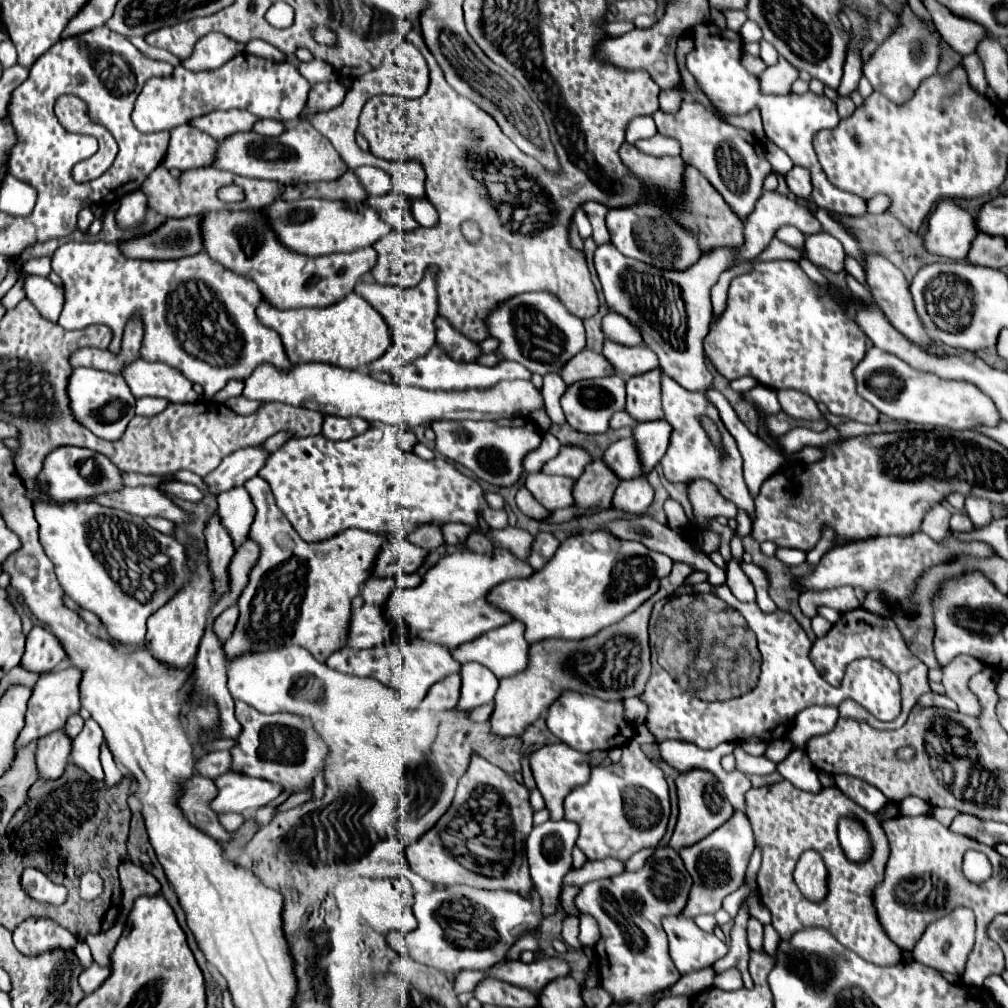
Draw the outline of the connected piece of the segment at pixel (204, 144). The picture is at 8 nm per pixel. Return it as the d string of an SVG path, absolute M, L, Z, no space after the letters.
M190 124L170 130L170 144L162 166L176 166L180 170L204 168L212 162L216 140L208 134L192 128Z

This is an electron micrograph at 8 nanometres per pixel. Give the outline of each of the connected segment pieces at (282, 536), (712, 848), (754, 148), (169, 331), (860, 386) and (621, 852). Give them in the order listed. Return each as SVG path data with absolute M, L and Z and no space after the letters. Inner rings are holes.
M250 478L244 488L250 492L256 506L256 518L248 538L260 546L260 558L256 560L256 566L252 566L248 584L238 598L240 616L232 638L224 642L226 660L230 662L236 654L256 650L304 646L318 662L326 662L326 658L344 644L350 602L360 592L360 584L370 578L372 562L384 538L350 528L330 540L308 544L278 510L264 478Z
M734 810L732 818L726 824L722 824L698 844L680 850L680 856L692 878L688 904L682 910L682 916L696 918L700 914L714 914L716 910L720 910L722 900L744 884L746 866L752 856L752 826L748 822L748 816L740 810Z
M682 102L676 114L656 110L652 118L662 136L670 136L680 142L680 156L684 162L696 166L740 218L746 218L754 210L754 204L762 194L762 182L766 174L772 172L772 166L762 150L764 146L756 136L718 120L718 116L700 102Z
M68 242L62 244L52 256L52 270L64 280L64 308L58 324L66 330L86 328L90 324L110 326L114 338L110 342L112 354L122 346L124 326L128 318L140 316L144 322L144 342L140 346L140 358L146 362L164 362L180 370L192 384L204 386L204 396L214 396L228 380L246 380L260 362L272 362L280 370L292 366L284 352L280 336L258 322L256 308L262 294L250 278L238 276L218 262L214 262L206 252L180 260L132 260L126 258L116 244L108 242Z
M876 346L866 350L866 356L854 368L854 378L858 394L892 420L942 426L950 430L972 430L978 424L996 426L1000 420L994 402L972 382L944 380L936 374L920 372L910 368L898 356L892 356Z
M640 744L626 746L622 764L594 766L590 780L584 786L574 788L564 800L564 812L566 812L564 818L576 822L580 828L576 846L590 860L604 860L604 858L628 860L642 848L658 846L658 842L666 832L670 802L664 772L646 758L646 754L640 750ZM630 816L644 816L646 824L638 826L634 820L630 820Z

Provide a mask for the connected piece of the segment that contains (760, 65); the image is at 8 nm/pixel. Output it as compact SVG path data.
M746 50L742 52L742 64L744 64L744 68L746 68L750 74L754 74L754 76L760 76L760 74L766 70L766 64L764 64L760 58L748 54Z

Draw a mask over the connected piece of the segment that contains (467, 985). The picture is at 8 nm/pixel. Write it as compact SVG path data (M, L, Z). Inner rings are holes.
M460 972L460 974L456 976L456 980L454 980L456 994L472 992L480 980L484 980L484 974L478 974L478 972Z

